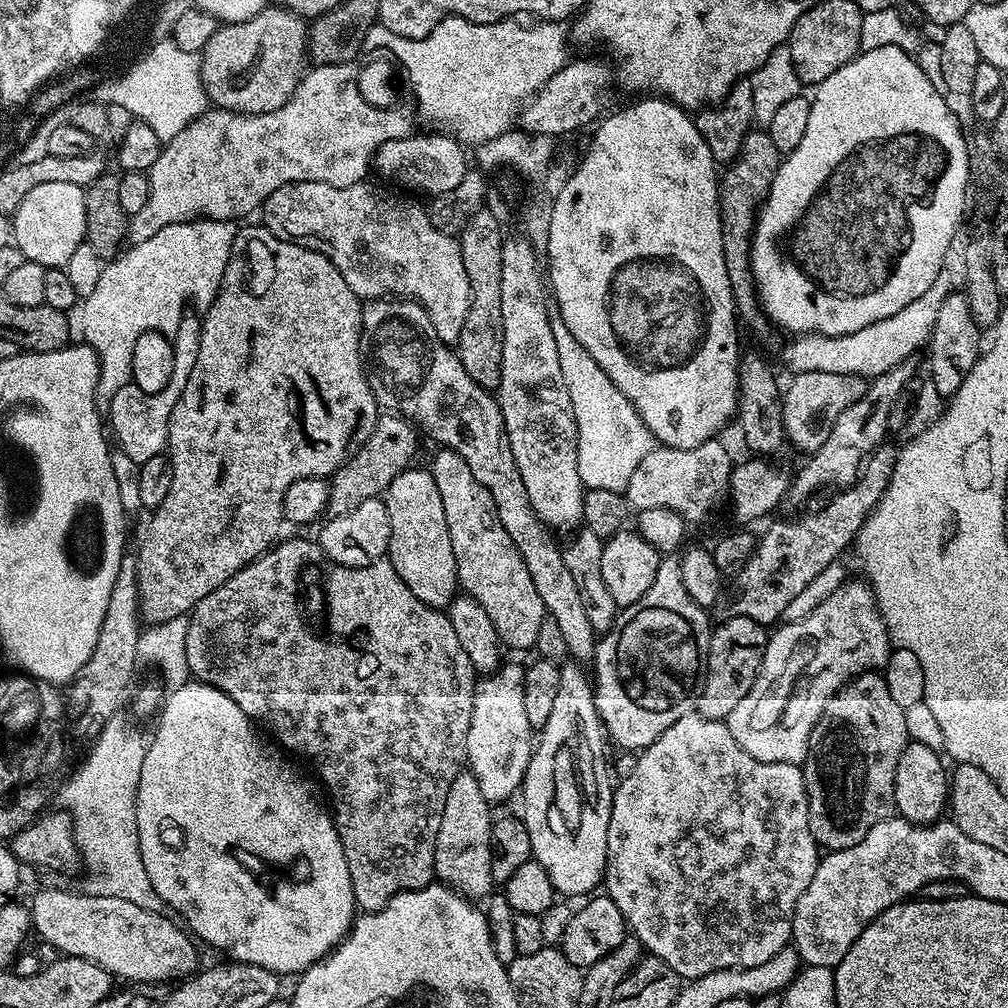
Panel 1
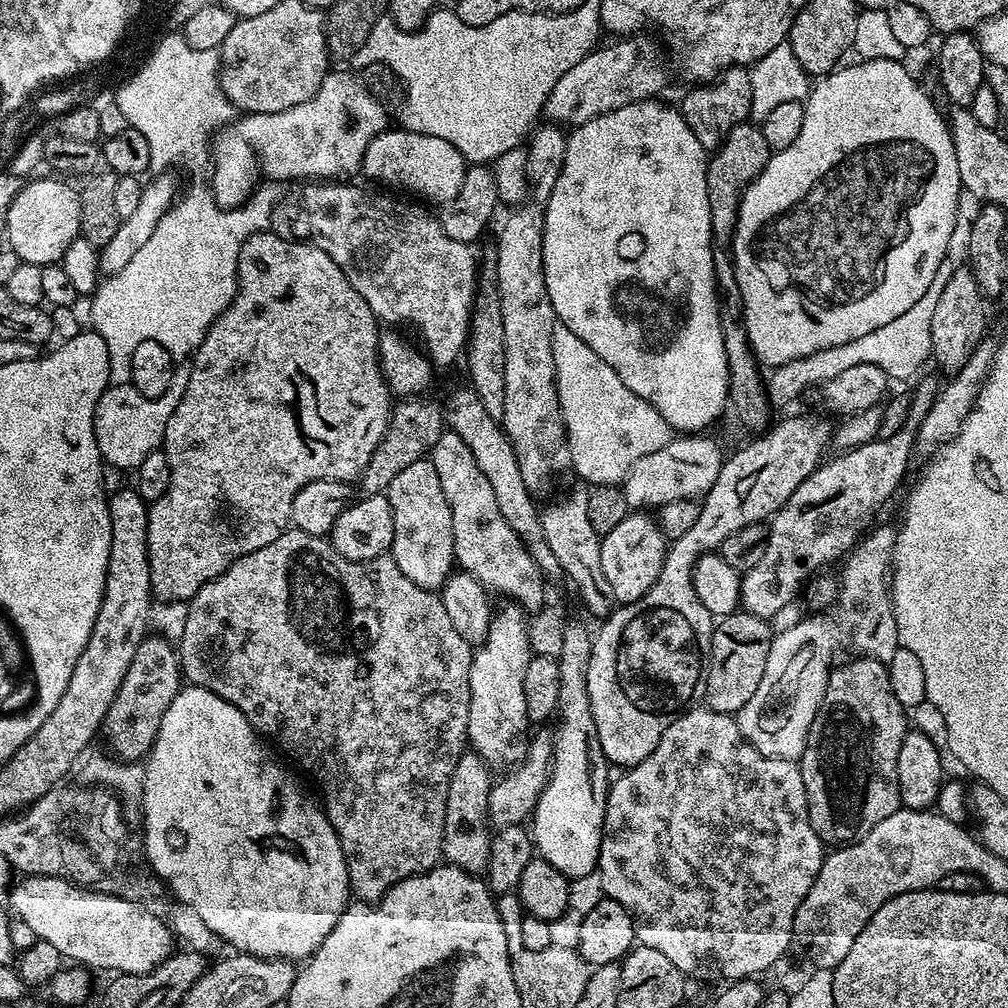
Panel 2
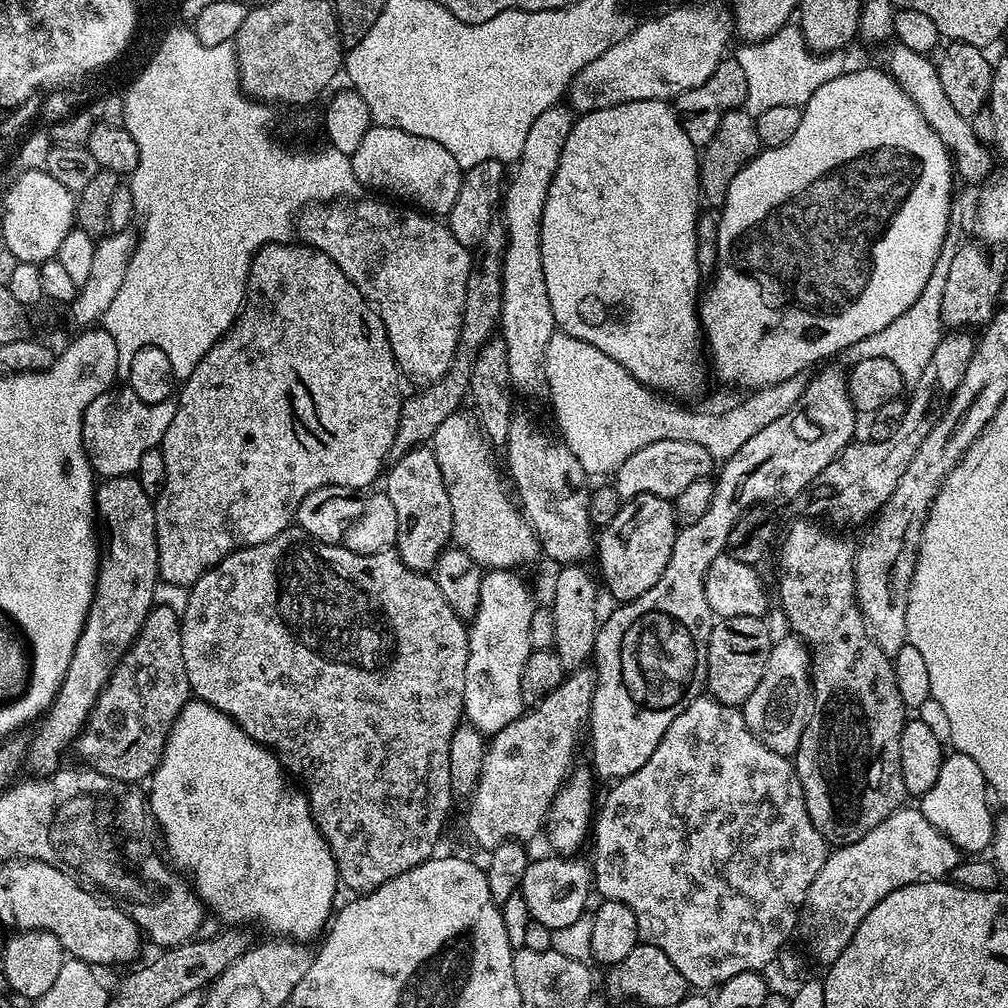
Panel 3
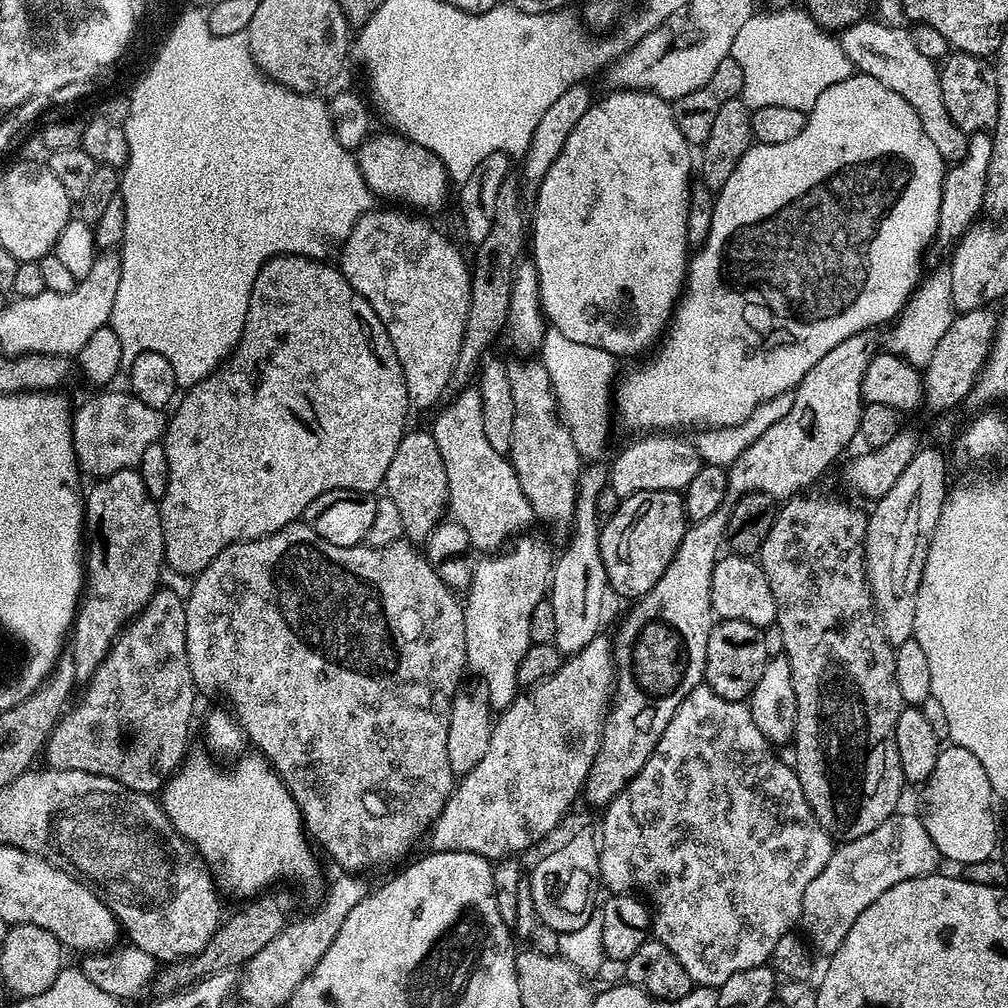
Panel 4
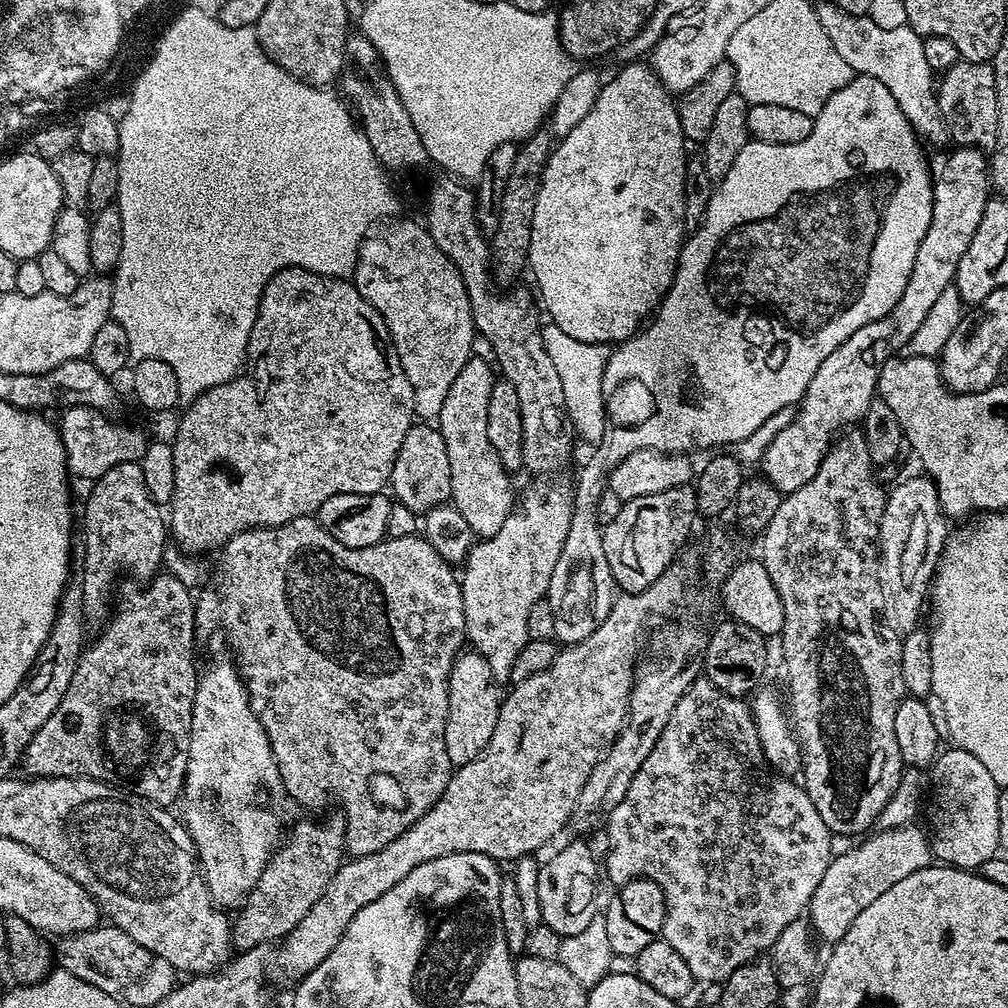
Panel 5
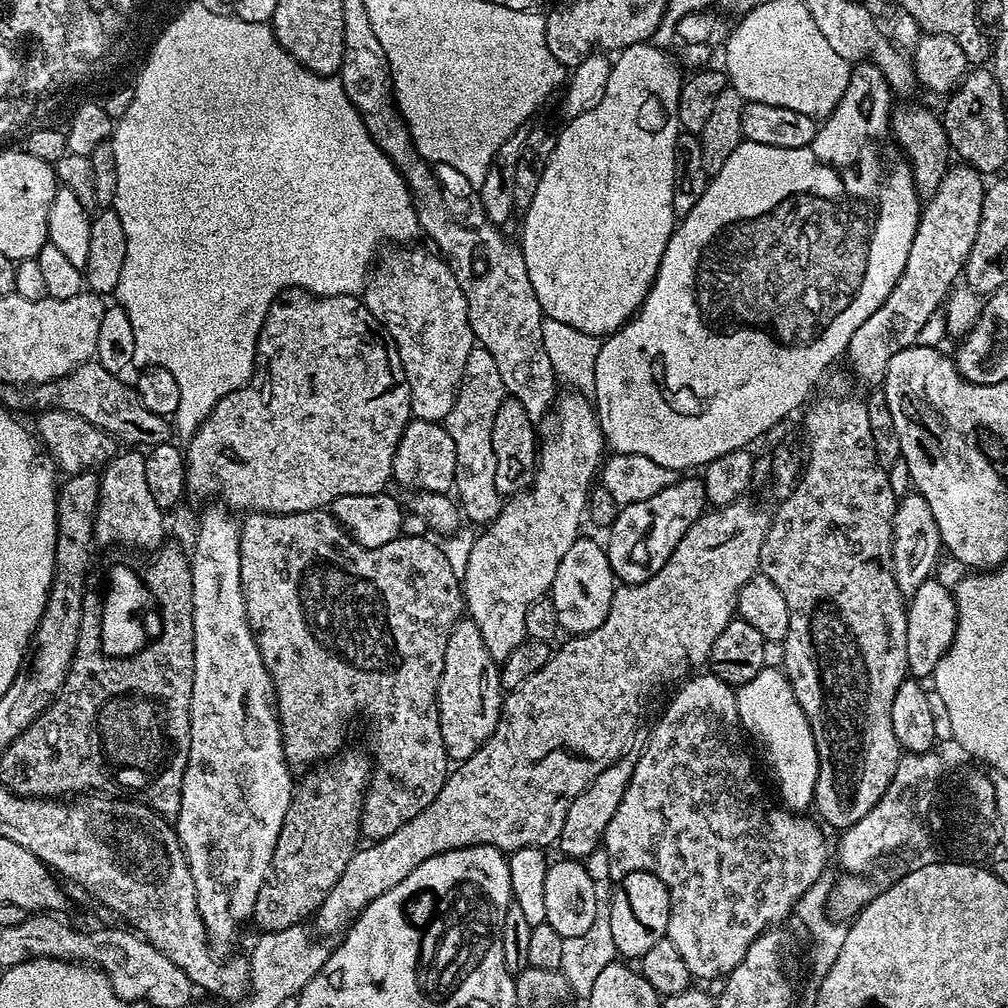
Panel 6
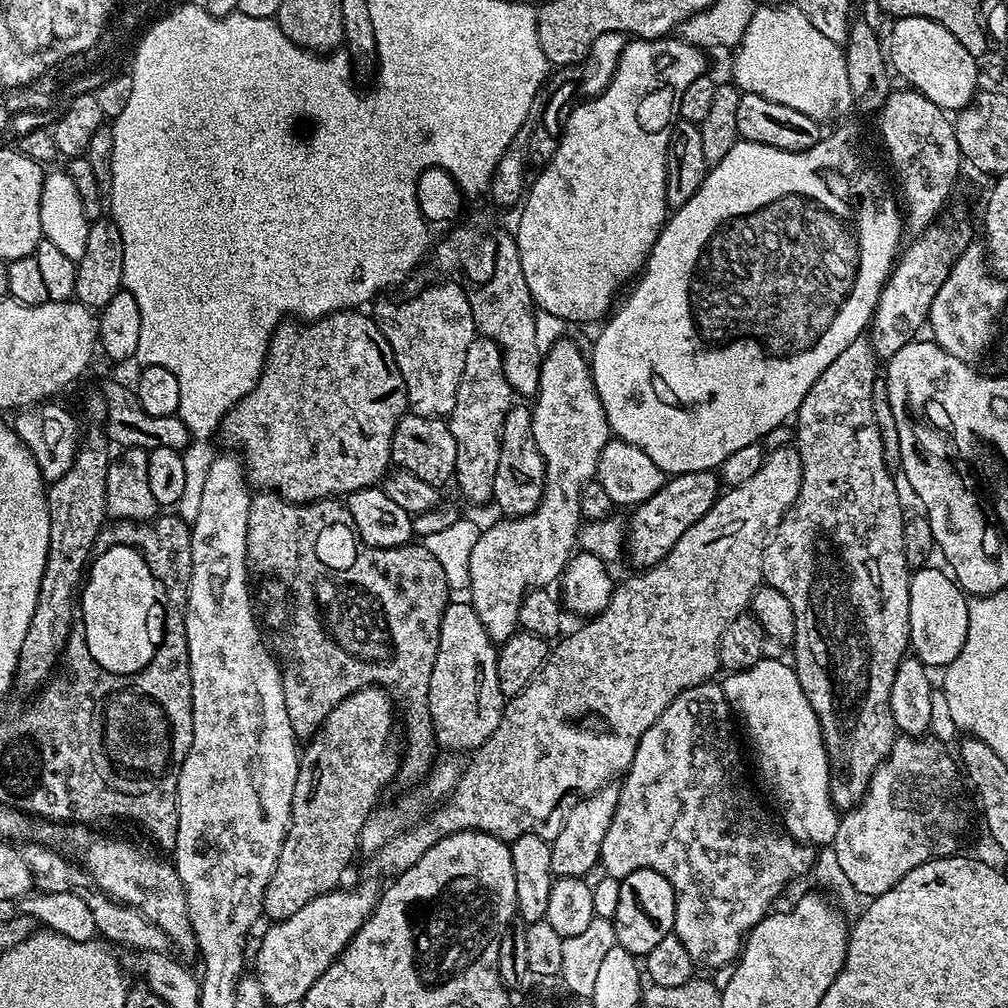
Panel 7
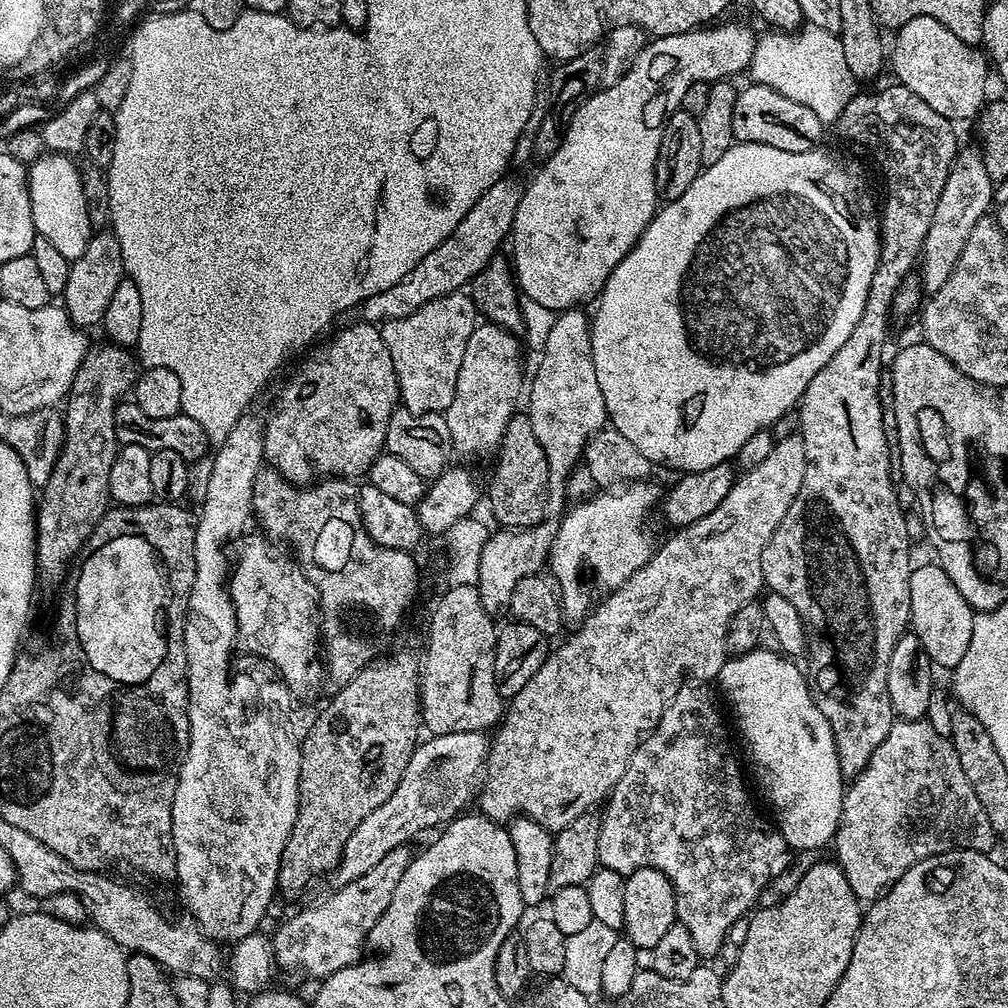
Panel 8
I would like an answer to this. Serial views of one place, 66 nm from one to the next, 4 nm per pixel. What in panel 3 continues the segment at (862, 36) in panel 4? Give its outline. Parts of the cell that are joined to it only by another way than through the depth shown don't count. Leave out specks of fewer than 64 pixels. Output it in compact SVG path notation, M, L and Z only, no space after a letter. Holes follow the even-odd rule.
M893 43L893 48L888 52L888 65L886 71L888 75L894 77L910 94L910 98L920 110L926 122L942 138L946 146L948 155L951 156L955 171L969 185L980 186L989 179L988 171L992 168L992 156L989 145L974 134L972 121L969 117L958 114L954 106L950 106L950 97L946 95L946 90L942 90L942 82L938 79L938 70L935 63L927 55L915 53L914 50L907 49L906 46ZM929 60L929 61L928 61ZM988 148L989 152L988 153ZM992 155L992 156L991 156ZM988 176L988 177L987 177Z

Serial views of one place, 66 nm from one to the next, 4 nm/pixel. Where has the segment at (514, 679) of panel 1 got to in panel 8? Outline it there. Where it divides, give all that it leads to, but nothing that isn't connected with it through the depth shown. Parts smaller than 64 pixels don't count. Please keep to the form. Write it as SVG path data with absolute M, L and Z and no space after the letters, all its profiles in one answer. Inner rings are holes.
M567 308L559 313L554 326L546 334L546 344L539 349L538 355L540 361L536 364L536 373L533 376L531 373L530 387L526 392L526 414L530 418L530 426L534 426L534 438L538 438L542 450L546 450L549 485L560 486L571 476L572 469L581 463L588 439L609 423L606 398L602 398L602 389L598 387L598 374L594 370L589 313L584 313L580 308ZM537 526L531 530L518 528L515 530L496 530L489 535L488 542L482 550L482 562L478 578L480 597L484 607L489 610L503 609L512 596L514 586L522 578L535 576L545 567L552 551L553 529Z

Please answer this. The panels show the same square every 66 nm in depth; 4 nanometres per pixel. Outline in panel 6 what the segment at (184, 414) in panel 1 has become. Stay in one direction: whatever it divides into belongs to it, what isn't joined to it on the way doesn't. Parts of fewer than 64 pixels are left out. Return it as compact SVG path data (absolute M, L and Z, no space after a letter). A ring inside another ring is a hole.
M286 288L277 296L276 301L270 306L266 322L260 331L260 337L256 339L256 370L252 374L251 381L244 387L234 390L230 394L226 394L226 398L222 398L218 402L218 406L214 406L214 410L210 410L210 414L197 428L191 440L186 444L186 465L188 470L187 491L192 492L196 496L216 496L220 495L225 505L229 509L235 510L237 513L244 514L249 512L273 512L274 514L294 514L295 512L314 512L324 510L331 506L334 501L343 496L357 496L358 494L378 494L385 491L392 480L392 463L394 462L394 454L398 450L398 442L402 438L402 434L406 430L409 420L413 419L412 415L412 395L410 394L410 382L406 382L406 370L402 370L402 358L398 358L398 350L396 343L388 337L388 331L380 325L378 318L374 318L374 314L370 314L370 310L363 304L359 295L354 296L314 296L311 292L305 292L302 288Z

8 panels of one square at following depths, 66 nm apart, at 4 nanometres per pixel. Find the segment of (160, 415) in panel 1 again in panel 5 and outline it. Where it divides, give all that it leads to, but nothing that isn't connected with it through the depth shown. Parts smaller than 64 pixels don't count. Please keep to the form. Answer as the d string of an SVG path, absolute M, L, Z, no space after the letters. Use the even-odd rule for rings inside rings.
M74 406L63 409L59 415L58 427L62 446L66 450L68 471L75 479L77 476L80 480L94 482L102 474L106 474L110 466L118 466L122 462L139 462L142 454L146 454L150 436L132 424L119 424L116 420L108 420L112 418L99 412L97 408Z

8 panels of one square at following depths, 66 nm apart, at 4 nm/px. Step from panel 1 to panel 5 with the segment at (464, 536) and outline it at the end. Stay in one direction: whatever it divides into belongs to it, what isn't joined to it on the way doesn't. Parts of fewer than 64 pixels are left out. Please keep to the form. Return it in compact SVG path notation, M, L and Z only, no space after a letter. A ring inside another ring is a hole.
M476 354L462 366L458 378L454 378L450 386L450 394L446 394L446 402L442 402L438 417L442 442L446 442L446 454L450 457L450 504L466 518L470 530L480 538L502 530L502 522L506 522L514 507L513 477L502 466L498 454L494 454L494 446L490 446L490 438L486 435L486 410L490 407L490 390L494 390L497 377L493 365L485 360Z

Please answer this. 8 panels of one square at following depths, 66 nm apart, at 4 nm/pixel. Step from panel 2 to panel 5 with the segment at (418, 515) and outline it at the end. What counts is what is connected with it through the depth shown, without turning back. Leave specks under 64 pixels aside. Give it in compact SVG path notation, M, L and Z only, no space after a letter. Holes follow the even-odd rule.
M428 422L413 423L406 438L402 438L398 458L394 458L390 492L399 504L415 514L425 514L432 507L451 501L450 457L446 454L446 442L442 442L439 427Z

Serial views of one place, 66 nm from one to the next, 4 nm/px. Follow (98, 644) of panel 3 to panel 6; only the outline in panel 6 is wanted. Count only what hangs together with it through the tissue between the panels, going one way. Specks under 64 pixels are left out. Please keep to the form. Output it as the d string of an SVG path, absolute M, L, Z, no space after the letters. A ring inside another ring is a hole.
M124 450L103 465L100 477L100 497L94 518L93 541L104 548L121 544L124 548L148 548L155 550L165 543L165 509L154 502L150 486L146 486L145 453L140 450Z

